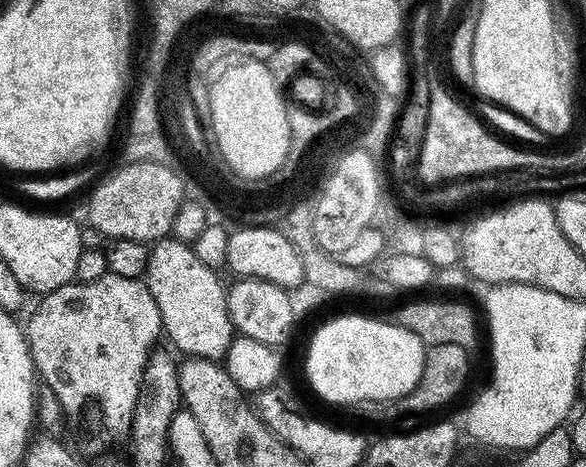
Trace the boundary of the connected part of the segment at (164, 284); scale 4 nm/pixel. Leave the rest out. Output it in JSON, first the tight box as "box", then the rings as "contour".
{"box":[146,237,234,360],"contour":[[[165,237],[153,242],[148,256],[148,269],[146,282],[154,301],[158,305],[160,314],[160,326],[163,334],[181,351],[181,356],[189,356],[193,359],[223,360],[225,353],[230,349],[234,338],[234,328],[230,313],[227,311],[227,290],[220,286],[219,274],[208,268],[195,255],[193,248],[187,243],[181,243],[178,239]]]}

